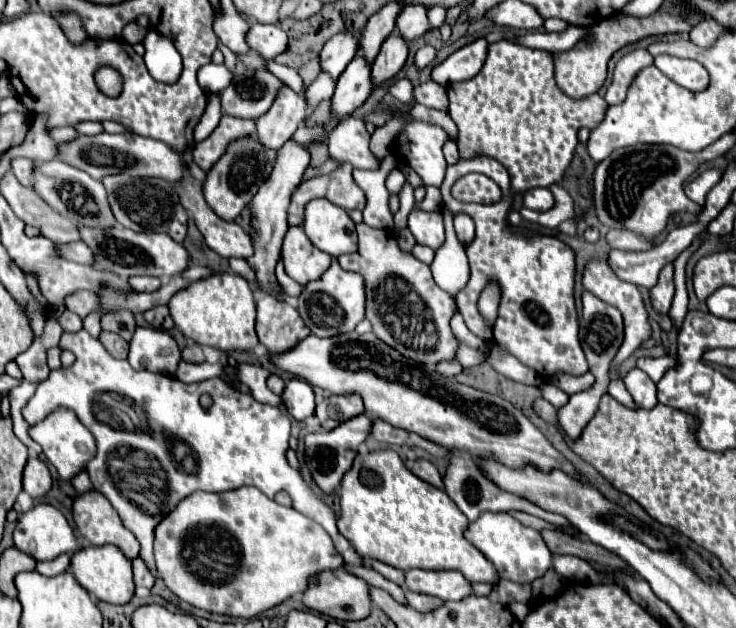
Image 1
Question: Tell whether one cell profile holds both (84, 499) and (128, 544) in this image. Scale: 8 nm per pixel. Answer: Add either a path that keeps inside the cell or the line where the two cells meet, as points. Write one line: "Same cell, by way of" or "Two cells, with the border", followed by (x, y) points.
Same cell, by way of (94, 517), (102, 528)

